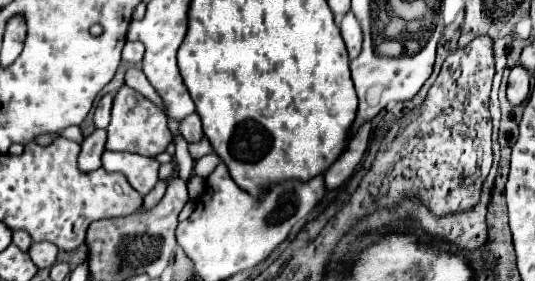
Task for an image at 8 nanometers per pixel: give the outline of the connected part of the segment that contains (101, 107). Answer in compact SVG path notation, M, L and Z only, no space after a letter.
M104 95L94 111L94 127L96 129L104 129L110 121L110 109L112 109L112 95Z

